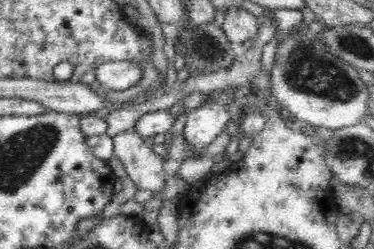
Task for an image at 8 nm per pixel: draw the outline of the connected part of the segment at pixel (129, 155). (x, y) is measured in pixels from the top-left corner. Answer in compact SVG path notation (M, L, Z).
M135 129L126 130L113 138L113 155L125 167L128 177L138 189L148 190L153 196L159 196L164 190L164 159L144 142L144 138Z

